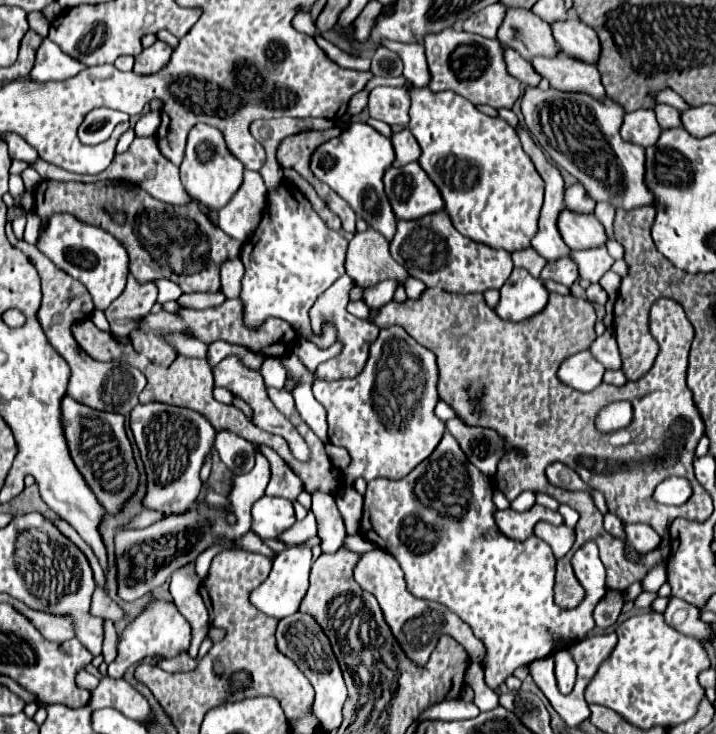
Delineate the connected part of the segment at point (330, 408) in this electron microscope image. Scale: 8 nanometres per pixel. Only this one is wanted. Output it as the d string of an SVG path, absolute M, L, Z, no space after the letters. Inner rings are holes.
M389 326L379 332L379 338L369 348L369 358L361 374L349 380L327 382L315 376L313 396L325 406L329 422L329 440L349 452L351 464L347 466L347 476L351 480L363 478L371 482L373 478L403 478L417 464L421 464L443 438L445 422L441 422L433 408L439 402L437 396L437 364L435 354L421 344L417 344L401 326Z

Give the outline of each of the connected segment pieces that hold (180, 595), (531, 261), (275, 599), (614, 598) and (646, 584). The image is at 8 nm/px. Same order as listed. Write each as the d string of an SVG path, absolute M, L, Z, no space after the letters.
M189 564L177 570L171 578L171 596L179 612L189 620L192 628L192 640L188 654L197 658L201 640L209 632L209 614L199 596L199 578L195 574L195 564Z
M527 248L527 250L521 250L521 252L513 252L511 258L513 258L515 266L525 268L533 278L539 278L539 272L547 264L547 260L543 260L533 248Z
M311 538L305 544L295 544L289 546L285 552L277 554L277 558L273 560L273 570L269 574L269 578L251 594L251 604L261 610L263 614L271 616L271 618L285 618L291 616L299 610L299 604L303 600L303 596L309 590L309 570L311 570L311 546L319 544L319 538Z
M609 590L593 612L593 620L595 620L597 628L605 630L605 628L613 626L617 622L617 616L621 614L621 608L623 608L623 596L619 592Z
M667 558L661 560L661 564L657 564L657 568L653 568L653 572L649 572L643 578L643 590L657 592L665 582L667 582Z

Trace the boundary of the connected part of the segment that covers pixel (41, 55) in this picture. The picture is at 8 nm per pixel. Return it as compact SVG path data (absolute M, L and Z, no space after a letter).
M45 38L37 52L35 68L31 70L31 80L35 80L35 82L65 80L65 78L77 76L85 68L87 68L85 64L81 64L79 60L71 60L71 56L65 56L65 52L61 52L61 48L57 48L57 44L53 44L49 38Z

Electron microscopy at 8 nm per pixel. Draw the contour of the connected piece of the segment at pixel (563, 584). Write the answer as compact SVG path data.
M564 558L556 562L555 575L555 604L561 608L577 608L585 598L583 586L577 582L573 568L571 568L571 558L566 561Z

